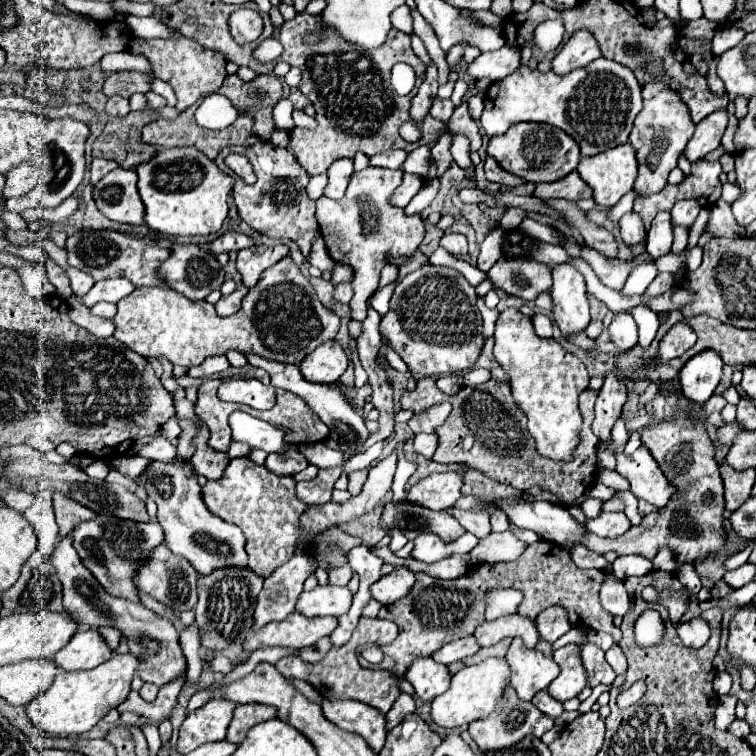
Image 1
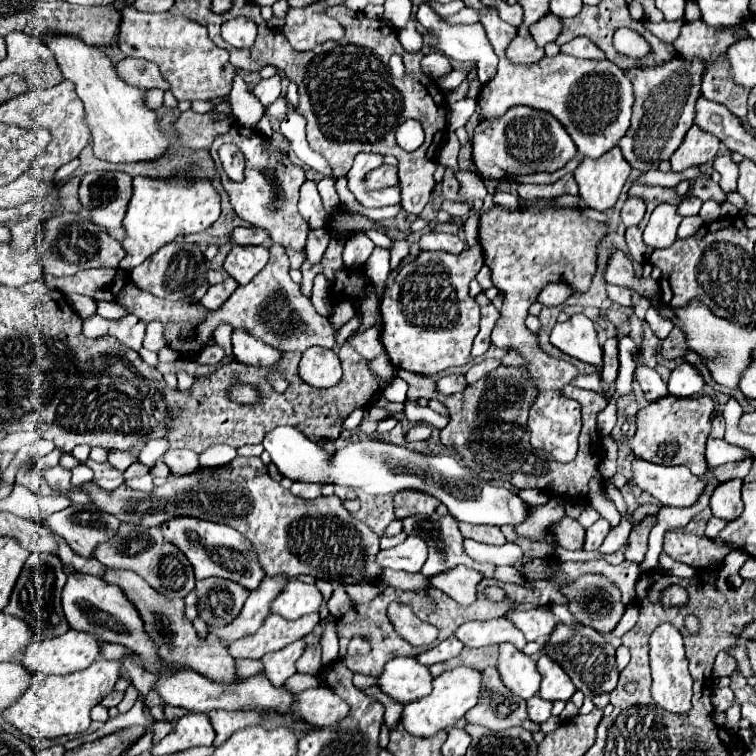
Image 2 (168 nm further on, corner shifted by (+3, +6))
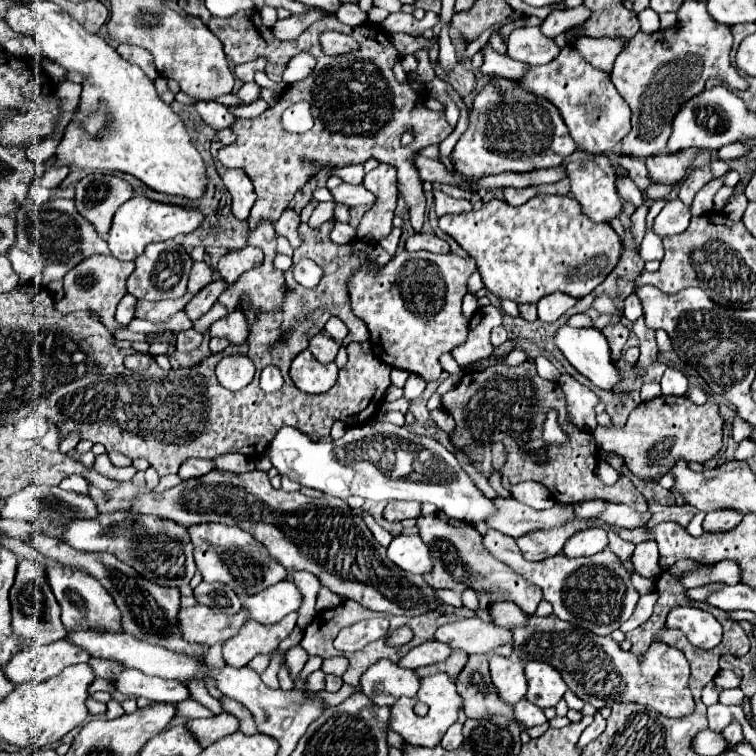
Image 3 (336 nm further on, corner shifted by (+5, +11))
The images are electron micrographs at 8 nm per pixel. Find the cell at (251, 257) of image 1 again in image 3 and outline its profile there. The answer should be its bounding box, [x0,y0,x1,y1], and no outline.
[218,246,264,284]

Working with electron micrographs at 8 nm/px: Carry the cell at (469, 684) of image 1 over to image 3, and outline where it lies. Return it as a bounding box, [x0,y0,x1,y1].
[390,672,462,746]

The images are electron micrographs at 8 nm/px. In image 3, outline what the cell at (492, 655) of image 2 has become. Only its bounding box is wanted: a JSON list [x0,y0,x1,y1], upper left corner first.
[416,650,468,678]

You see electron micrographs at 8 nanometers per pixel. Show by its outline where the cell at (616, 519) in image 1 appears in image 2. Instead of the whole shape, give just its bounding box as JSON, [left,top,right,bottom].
[582,517,610,551]

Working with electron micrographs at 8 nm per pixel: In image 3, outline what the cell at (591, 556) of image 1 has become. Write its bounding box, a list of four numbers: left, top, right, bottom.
[607,529,634,560]

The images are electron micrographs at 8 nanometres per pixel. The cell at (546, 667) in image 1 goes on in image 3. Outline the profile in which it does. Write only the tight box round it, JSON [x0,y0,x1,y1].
[490,654,526,704]

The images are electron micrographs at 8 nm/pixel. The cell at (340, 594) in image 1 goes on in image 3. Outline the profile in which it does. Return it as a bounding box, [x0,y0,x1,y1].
[244,578,302,624]

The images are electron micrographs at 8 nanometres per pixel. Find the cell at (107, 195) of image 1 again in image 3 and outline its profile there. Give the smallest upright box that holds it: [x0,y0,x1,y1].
[76,172,132,238]

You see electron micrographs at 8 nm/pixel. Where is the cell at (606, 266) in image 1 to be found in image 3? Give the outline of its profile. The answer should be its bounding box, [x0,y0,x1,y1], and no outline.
[624,294,642,322]

